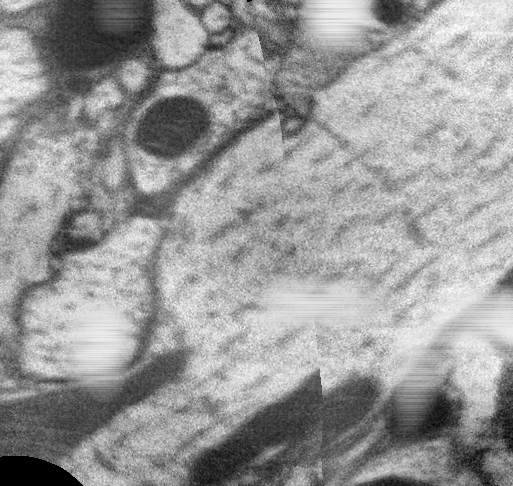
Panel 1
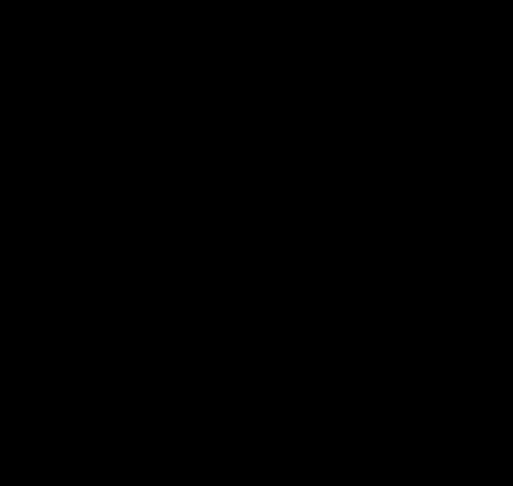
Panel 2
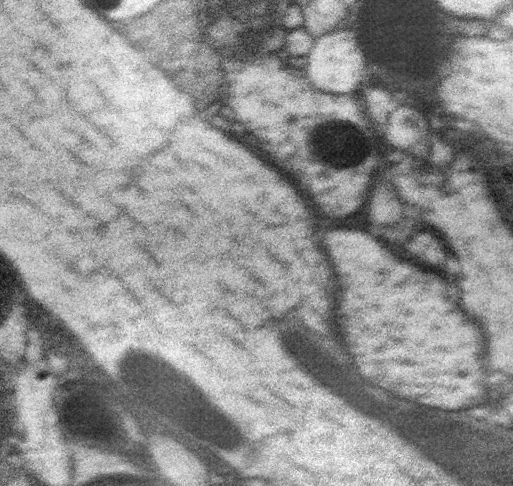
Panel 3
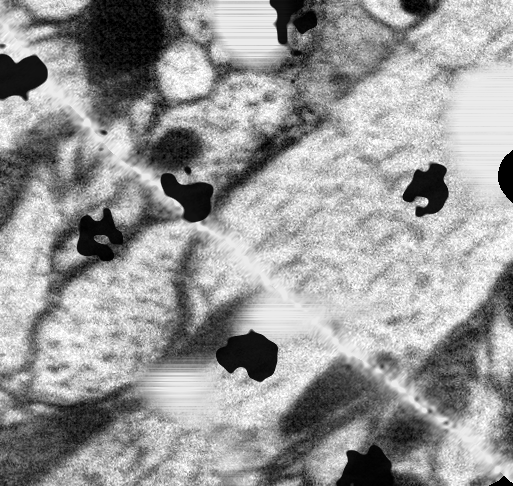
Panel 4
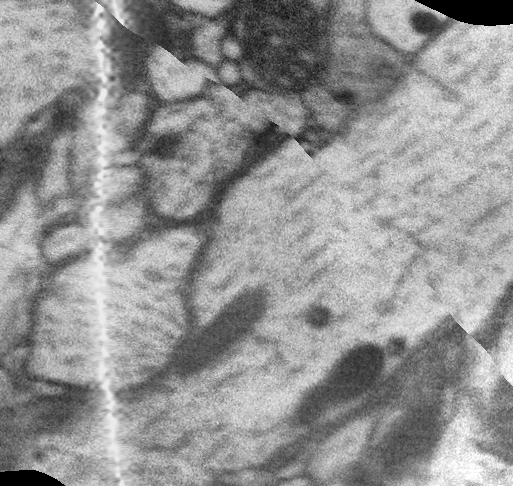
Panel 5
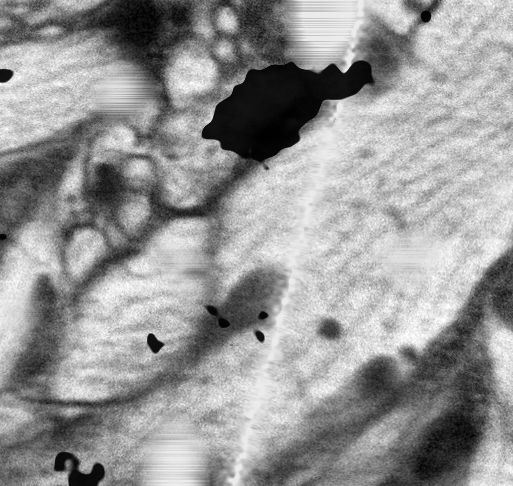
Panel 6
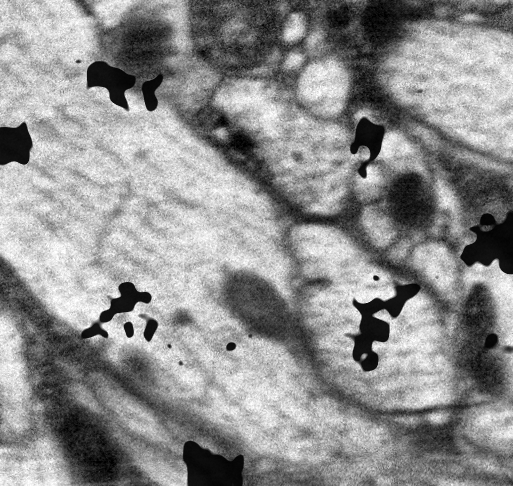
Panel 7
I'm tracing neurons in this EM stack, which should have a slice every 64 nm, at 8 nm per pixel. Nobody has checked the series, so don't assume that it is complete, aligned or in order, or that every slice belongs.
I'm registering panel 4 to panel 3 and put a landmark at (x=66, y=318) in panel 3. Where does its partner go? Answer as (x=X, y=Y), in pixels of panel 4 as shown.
(x=451, y=323)

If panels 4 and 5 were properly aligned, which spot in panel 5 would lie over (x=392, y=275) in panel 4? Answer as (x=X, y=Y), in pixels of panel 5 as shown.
(x=377, y=265)

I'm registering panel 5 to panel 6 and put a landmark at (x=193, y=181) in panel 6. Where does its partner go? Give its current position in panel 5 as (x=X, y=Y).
(x=197, y=183)

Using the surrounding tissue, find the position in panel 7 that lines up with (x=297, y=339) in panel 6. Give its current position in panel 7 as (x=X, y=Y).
(x=214, y=330)

